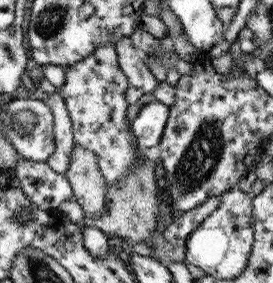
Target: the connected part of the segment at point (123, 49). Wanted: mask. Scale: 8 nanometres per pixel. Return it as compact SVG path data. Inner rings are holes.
M130 37L120 39L116 43L116 51L119 53L120 67L124 70L125 76L129 77L129 84L143 90L143 95L153 95L160 83L144 64L144 59L133 47Z

